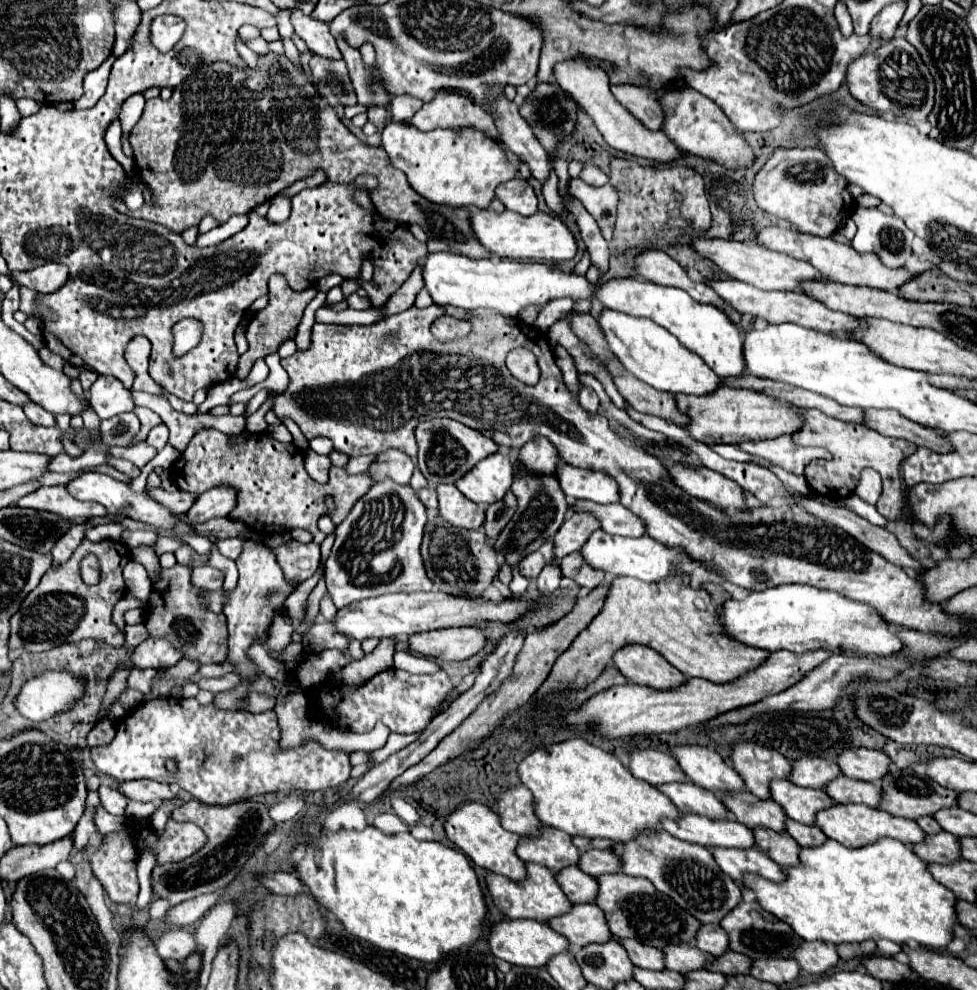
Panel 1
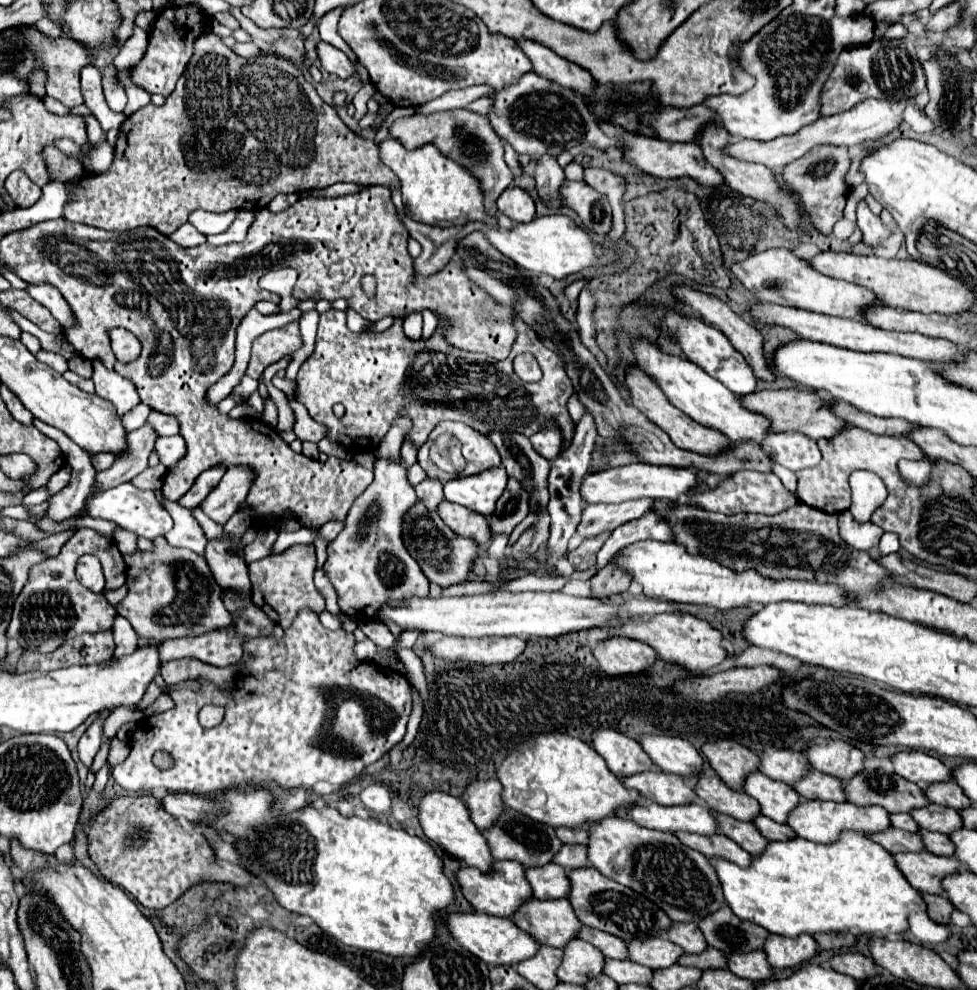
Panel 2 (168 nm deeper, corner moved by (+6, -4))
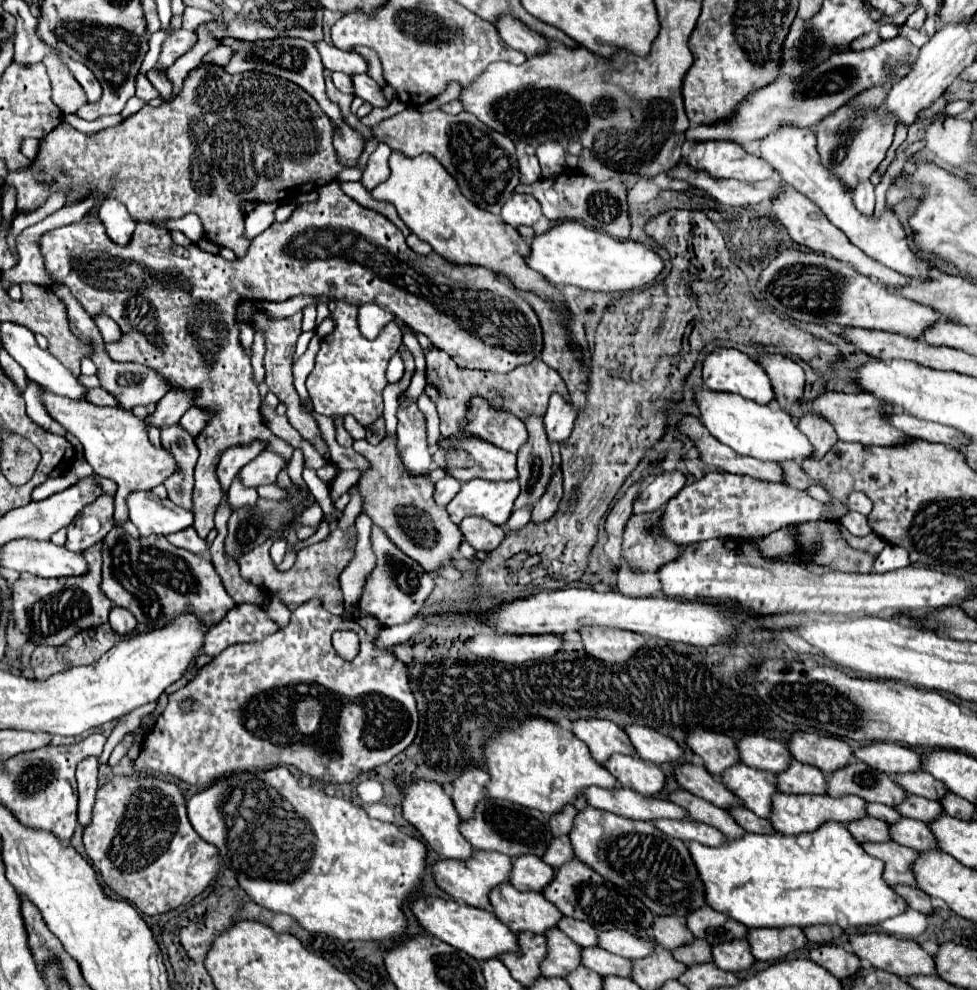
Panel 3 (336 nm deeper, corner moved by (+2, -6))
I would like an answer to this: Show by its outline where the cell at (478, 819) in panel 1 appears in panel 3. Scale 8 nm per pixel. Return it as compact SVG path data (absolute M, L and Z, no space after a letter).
M416 780L414 784L408 784L402 788L402 816L422 834L424 842L430 844L430 848L440 858L454 858L454 860L466 860L472 856L472 846L464 836L458 832L460 816L446 794L446 790L440 784L434 784L430 780Z

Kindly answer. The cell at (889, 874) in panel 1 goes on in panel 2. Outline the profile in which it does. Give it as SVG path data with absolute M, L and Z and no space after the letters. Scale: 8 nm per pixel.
M844 832L834 844L816 844L804 838L794 838L788 842L770 842L766 852L752 860L750 868L740 868L726 860L712 862L720 878L724 898L730 904L732 912L742 918L760 924L772 934L798 938L798 934L840 934L840 932L858 932L858 934L880 934L884 938L898 936L908 930L908 914L926 912L922 902L922 892L914 890L906 882L904 874L898 870L894 856L888 850L882 850L874 840L858 832Z

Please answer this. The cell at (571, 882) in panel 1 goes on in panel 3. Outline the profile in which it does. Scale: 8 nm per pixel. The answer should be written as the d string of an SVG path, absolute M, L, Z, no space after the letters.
M516 856L510 884L516 890L540 892L554 878L554 868L546 866L538 856Z

